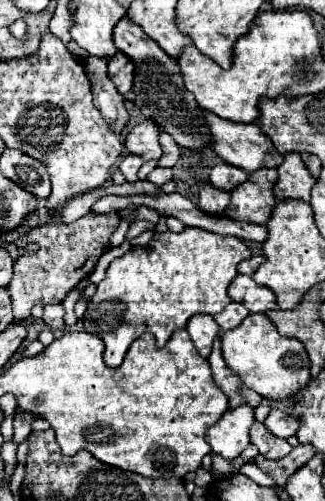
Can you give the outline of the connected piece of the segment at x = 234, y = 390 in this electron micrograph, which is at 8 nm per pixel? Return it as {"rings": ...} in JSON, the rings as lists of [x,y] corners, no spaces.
{"rings":[[[217,337],[213,343],[213,351],[209,355],[209,365],[213,371],[213,379],[217,383],[217,387],[227,395],[229,399],[229,407],[237,407],[243,403],[249,403],[253,407],[257,407],[261,403],[261,395],[257,395],[251,389],[243,389],[243,383],[239,377],[235,377],[235,373],[225,365],[223,357],[221,357],[221,339]]]}

